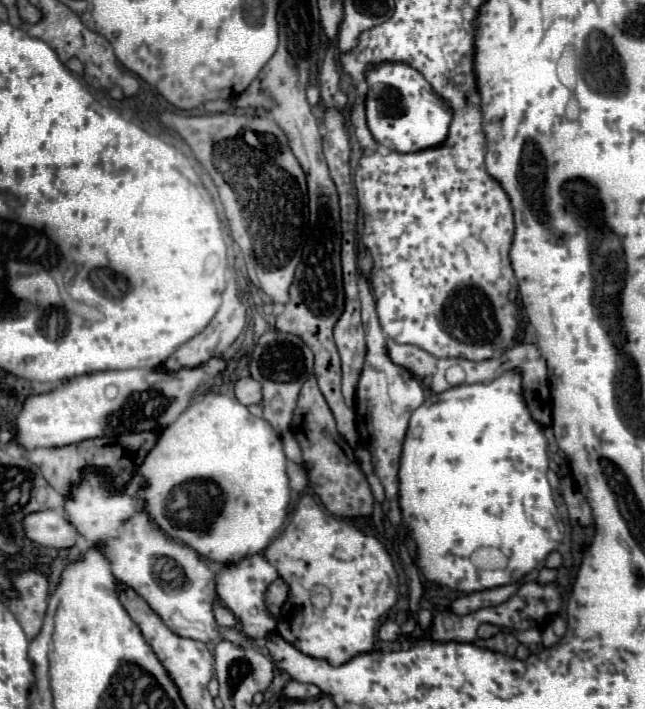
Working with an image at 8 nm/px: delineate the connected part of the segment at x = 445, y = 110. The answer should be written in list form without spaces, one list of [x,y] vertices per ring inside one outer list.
[[[382,62],[370,64],[364,76],[368,84],[366,124],[378,144],[396,152],[418,152],[446,140],[452,112],[418,70],[402,62]]]

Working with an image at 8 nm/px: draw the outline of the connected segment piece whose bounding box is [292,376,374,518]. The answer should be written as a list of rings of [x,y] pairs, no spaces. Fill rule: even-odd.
[[[310,376],[302,386],[298,408],[292,420],[292,432],[298,438],[300,448],[304,452],[304,464],[308,466],[306,470],[308,470],[310,486],[318,494],[326,510],[334,516],[344,516],[344,518],[370,518],[374,510],[374,498],[372,498],[370,484],[366,482],[366,476],[362,474],[358,466],[354,450],[336,432],[334,416],[322,392],[318,390],[314,376]]]

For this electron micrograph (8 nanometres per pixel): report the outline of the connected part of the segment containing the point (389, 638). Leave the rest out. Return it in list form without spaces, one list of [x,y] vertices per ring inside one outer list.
[[[392,620],[384,622],[380,626],[380,630],[378,630],[378,638],[386,640],[386,642],[394,642],[398,636],[400,636],[400,626],[396,622],[392,622]]]

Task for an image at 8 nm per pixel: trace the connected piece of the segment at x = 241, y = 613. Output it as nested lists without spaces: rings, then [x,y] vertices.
[[[262,554],[224,566],[218,572],[218,580],[216,580],[218,596],[226,604],[226,608],[230,608],[242,620],[242,630],[250,638],[264,638],[268,632],[276,628],[276,620],[270,614],[266,614],[266,604],[264,604],[264,592],[270,586],[270,582],[274,582],[276,578],[278,578],[278,572]]]

